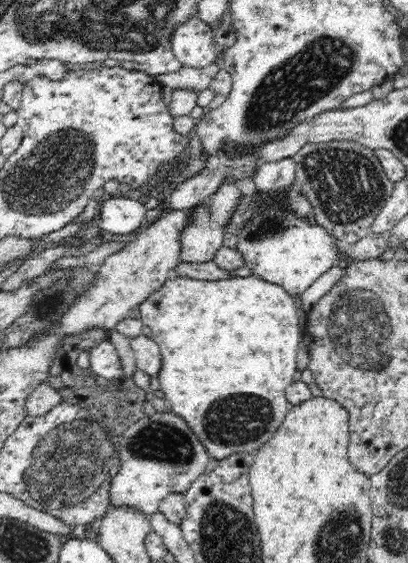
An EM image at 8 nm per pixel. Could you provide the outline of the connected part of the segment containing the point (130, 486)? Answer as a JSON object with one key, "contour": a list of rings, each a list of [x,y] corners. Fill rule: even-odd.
{"contour":[[[169,410],[143,416],[119,435],[118,444],[121,469],[110,480],[110,508],[130,507],[148,517],[168,495],[184,495],[212,460],[186,421]]]}

